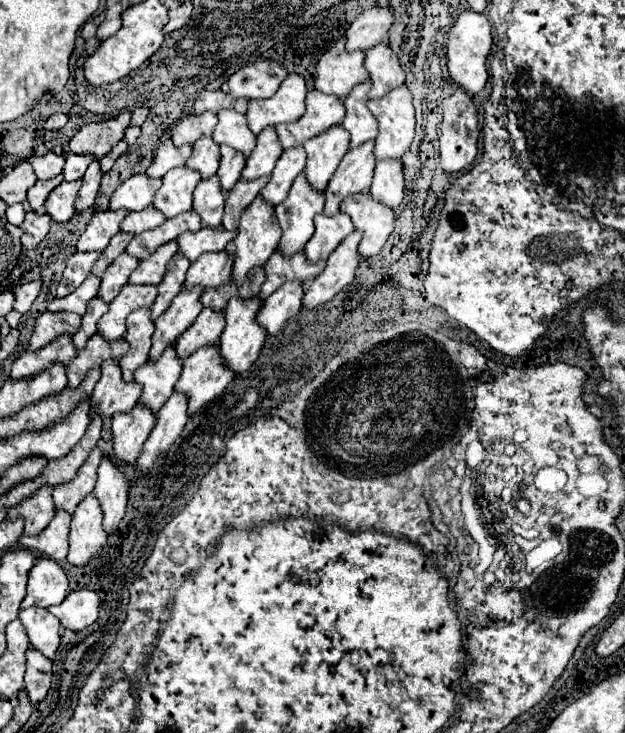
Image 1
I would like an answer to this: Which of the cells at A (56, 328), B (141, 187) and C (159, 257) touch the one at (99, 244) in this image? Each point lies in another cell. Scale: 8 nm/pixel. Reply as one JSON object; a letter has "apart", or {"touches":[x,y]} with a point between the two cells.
{"A":"apart","B":{"touches":[119,209]},"C":"apart"}

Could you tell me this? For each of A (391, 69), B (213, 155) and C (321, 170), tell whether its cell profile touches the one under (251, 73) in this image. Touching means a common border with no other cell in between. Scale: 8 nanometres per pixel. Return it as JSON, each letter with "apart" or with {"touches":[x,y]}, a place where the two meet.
{"A":"apart","B":"apart","C":"apart"}

